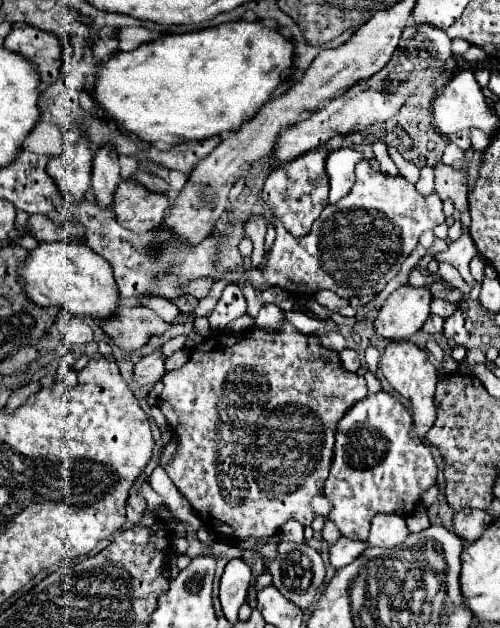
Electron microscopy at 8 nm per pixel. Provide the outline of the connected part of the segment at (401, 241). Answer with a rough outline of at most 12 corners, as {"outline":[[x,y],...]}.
{"outline":[[357,164],[307,236],[274,219],[261,274],[291,296],[375,298],[441,198]]}

